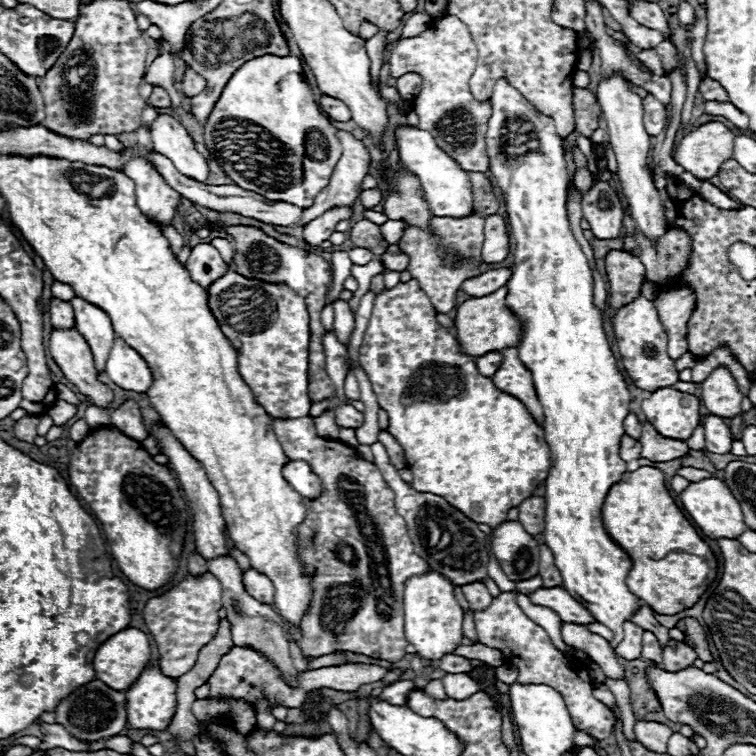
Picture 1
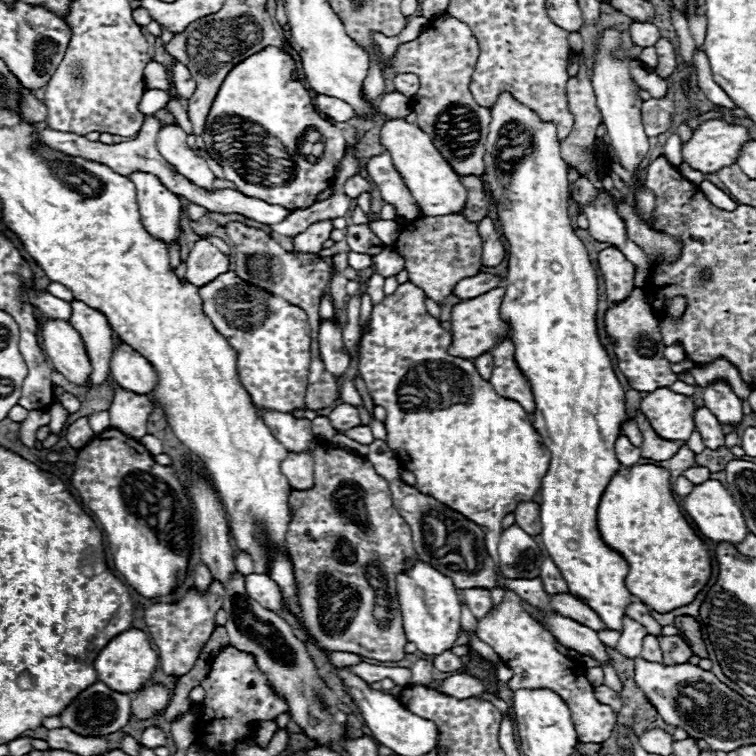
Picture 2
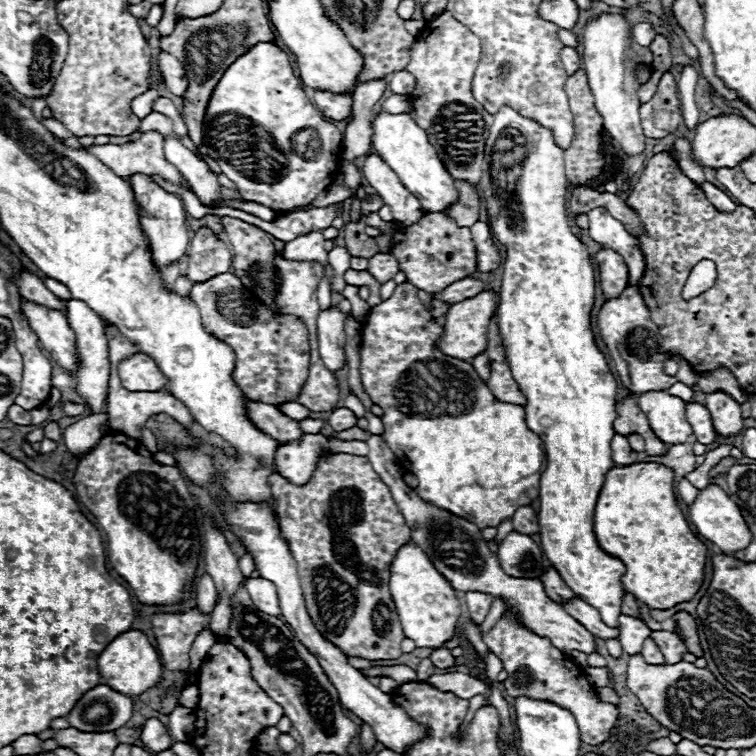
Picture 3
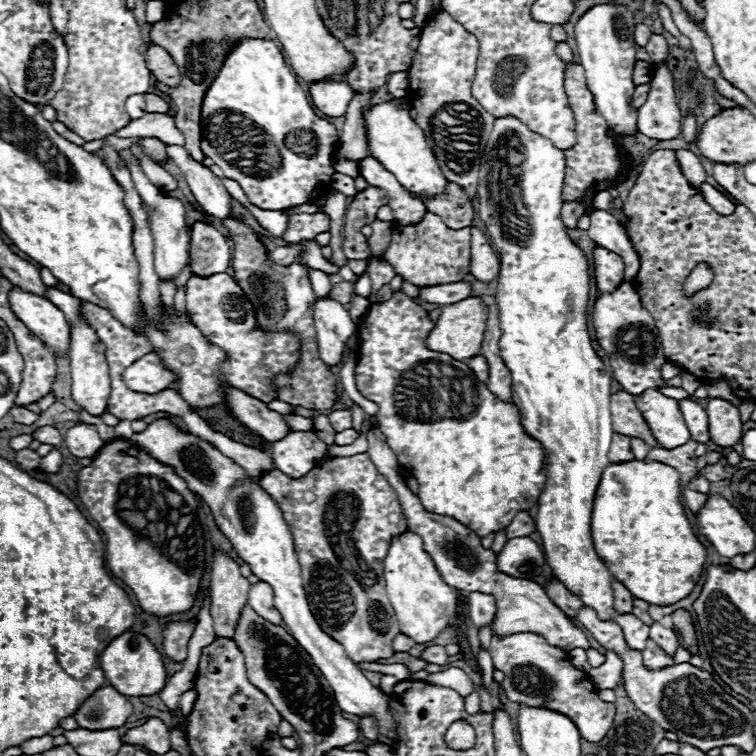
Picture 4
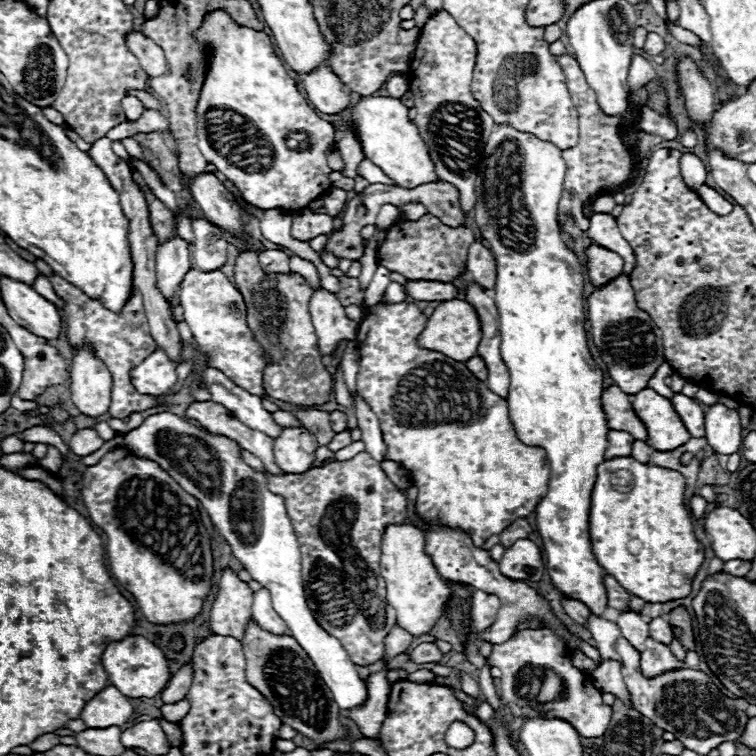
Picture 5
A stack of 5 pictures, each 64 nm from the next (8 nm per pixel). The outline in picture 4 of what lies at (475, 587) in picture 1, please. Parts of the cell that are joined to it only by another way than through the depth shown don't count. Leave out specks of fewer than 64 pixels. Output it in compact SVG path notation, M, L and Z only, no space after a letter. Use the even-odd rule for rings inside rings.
M470 592L468 594L468 610L470 610L470 620L476 628L488 626L494 618L496 598L482 594L482 592Z

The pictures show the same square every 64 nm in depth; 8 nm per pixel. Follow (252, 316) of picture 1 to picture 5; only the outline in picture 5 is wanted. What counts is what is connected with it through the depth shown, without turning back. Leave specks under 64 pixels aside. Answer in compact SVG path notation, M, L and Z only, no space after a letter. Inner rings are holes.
M190 270L180 284L178 300L184 308L184 322L192 330L194 344L198 352L208 356L208 364L222 370L240 388L262 398L266 394L262 388L262 370L266 366L264 352L246 326L246 306L242 294L232 286L232 282L220 270Z

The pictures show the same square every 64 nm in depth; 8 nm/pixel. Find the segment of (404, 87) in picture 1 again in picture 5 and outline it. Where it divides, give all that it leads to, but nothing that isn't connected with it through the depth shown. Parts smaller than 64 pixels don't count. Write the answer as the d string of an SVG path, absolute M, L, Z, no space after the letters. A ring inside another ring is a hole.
M396 74L396 76L388 78L386 90L388 90L388 94L390 94L392 98L400 98L400 96L404 96L404 92L408 90L408 82L406 82L406 78L402 78L400 74Z

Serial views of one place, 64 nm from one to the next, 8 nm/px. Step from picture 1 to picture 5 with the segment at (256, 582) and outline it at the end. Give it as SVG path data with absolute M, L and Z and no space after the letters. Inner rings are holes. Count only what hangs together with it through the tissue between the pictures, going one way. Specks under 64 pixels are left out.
M262 588L260 592L254 594L252 616L254 616L256 624L260 624L260 628L264 628L266 632L272 632L276 636L282 636L288 632L288 626L272 608L272 600L270 600L270 594L266 588Z

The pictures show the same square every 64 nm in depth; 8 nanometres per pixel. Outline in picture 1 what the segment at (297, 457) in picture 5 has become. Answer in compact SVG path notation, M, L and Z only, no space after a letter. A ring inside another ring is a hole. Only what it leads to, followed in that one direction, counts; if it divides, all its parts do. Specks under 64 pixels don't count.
M290 460L282 474L300 496L316 498L320 494L320 480L304 460Z

